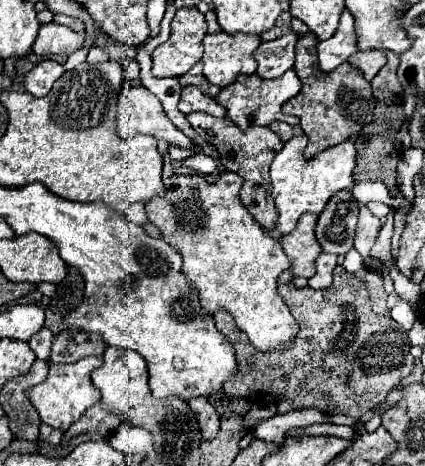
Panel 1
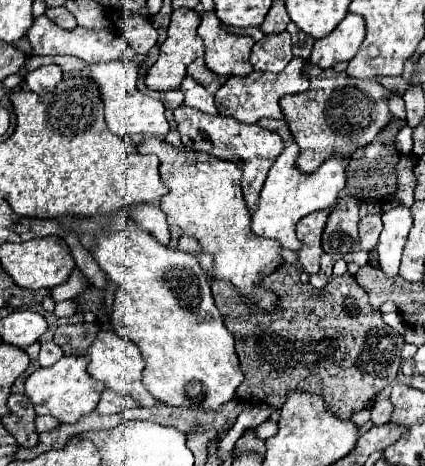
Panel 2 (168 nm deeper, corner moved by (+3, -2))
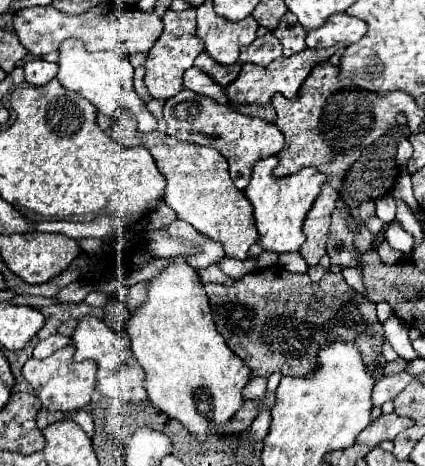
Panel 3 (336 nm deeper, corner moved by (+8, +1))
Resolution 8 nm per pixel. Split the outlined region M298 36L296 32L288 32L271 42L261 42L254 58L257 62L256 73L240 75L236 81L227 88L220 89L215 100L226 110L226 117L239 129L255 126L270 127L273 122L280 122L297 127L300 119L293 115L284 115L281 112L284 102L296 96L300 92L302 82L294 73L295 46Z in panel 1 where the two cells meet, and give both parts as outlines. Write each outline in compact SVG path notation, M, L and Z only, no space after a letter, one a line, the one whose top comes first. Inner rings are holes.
M292 31L271 42L261 42L254 53L257 62L256 75L264 79L274 79L293 69L297 40L296 32Z
M294 69L287 70L282 76L274 79L260 78L256 73L240 75L230 86L220 89L215 100L225 108L226 117L239 129L245 129L251 125L270 127L270 124L278 121L297 127L300 119L297 116L284 115L281 108L284 102L300 92L301 87L302 82L294 73Z

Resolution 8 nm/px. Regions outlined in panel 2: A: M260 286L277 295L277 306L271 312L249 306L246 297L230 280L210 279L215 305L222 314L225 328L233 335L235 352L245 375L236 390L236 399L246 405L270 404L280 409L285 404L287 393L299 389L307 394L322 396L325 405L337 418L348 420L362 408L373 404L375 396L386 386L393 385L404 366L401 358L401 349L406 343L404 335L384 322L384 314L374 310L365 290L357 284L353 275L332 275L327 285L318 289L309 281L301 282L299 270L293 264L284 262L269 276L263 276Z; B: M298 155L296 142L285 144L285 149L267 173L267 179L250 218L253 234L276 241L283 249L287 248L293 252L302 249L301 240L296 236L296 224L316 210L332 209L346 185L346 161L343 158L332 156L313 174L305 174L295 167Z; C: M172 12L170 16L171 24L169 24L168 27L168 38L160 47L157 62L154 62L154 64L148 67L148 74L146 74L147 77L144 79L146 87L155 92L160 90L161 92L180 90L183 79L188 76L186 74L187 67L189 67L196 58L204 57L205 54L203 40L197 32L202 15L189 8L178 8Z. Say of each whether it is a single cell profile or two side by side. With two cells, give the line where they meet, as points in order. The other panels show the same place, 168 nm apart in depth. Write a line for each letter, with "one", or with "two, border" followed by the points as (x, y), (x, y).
A: one
B: one
C: one

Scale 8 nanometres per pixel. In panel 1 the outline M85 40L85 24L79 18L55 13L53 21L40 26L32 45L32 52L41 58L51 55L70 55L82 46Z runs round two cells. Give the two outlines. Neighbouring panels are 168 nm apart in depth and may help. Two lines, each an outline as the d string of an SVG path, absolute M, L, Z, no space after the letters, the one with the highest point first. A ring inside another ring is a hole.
M55 13L53 22L64 25L70 28L70 30L76 31L76 33L85 33L85 24L83 24L79 18L66 16L66 14Z
M52 21L40 26L38 36L32 45L32 52L41 58L50 58L55 54L70 55L82 46L83 40L85 33L76 33Z

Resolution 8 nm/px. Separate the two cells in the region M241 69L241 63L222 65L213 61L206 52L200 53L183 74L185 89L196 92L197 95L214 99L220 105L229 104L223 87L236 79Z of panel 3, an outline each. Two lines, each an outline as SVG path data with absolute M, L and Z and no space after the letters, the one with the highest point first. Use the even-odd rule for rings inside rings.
M202 52L196 57L193 66L204 71L205 75L209 75L210 79L222 88L232 82L233 79L236 79L241 69L240 62L222 65L213 61L206 52Z
M195 66L188 68L183 74L183 82L185 89L196 92L197 95L214 99L220 105L229 104L223 88L215 81L212 81L209 75L205 75L200 68Z

